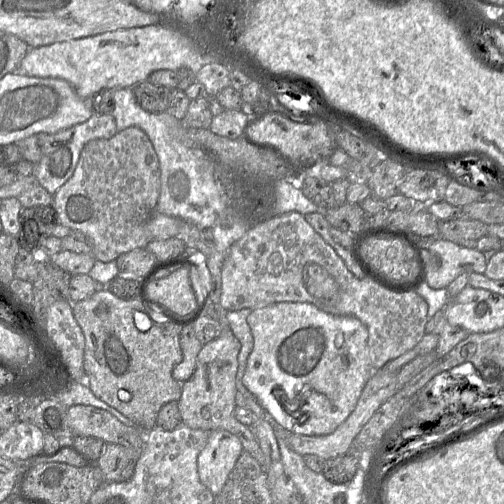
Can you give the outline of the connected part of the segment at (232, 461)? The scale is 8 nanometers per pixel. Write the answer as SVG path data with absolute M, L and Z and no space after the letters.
M226 430L210 431L207 444L198 456L198 474L214 496L222 490L243 451L236 435Z

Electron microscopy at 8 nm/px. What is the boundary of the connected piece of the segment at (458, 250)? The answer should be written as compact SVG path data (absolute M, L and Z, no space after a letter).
M437 237L427 249L422 249L422 256L426 263L426 283L432 289L447 288L447 286L462 273L484 274L487 266L484 253L475 248L468 248L456 244L443 237Z

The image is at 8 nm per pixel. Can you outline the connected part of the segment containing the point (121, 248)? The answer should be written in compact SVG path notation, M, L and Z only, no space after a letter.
M139 127L118 131L110 139L93 139L81 150L76 169L68 181L53 195L52 207L58 224L82 232L89 240L96 260L110 262L149 243L148 218L156 211L160 195L160 167L154 147Z

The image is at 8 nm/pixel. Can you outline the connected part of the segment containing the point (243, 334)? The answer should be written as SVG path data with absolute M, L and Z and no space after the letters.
M244 308L241 310L227 311L226 313L227 324L241 343L241 349L238 355L236 387L245 397L255 397L243 383L248 357L254 347L254 338L247 322L248 316L252 310L253 309Z

